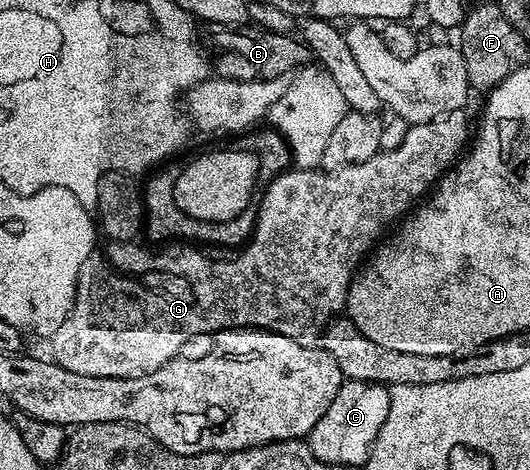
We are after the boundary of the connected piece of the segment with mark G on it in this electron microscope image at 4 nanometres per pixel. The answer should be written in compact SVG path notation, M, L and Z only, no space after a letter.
M466 109L455 110L451 114L443 115L441 118L434 118L432 122L417 124L416 126L410 125L408 135L405 136L405 140L400 145L391 149L384 149L382 152L374 154L369 160L365 160L356 166L342 166L340 170L334 172L324 172L319 168L313 170L288 168L274 175L270 179L271 183L268 184L267 191L263 194L263 203L258 203L255 229L246 245L236 253L240 253L236 258L210 258L206 254L206 252L208 253L206 249L195 244L171 244L168 245L171 246L168 250L146 250L143 246L135 246L139 244L134 241L117 242L111 240L106 243L108 246L100 245L92 250L90 256L83 262L83 267L79 273L79 283L75 289L75 302L71 305L69 316L65 316L61 328L57 328L57 332L50 335L49 342L51 342L52 354L50 354L50 357L55 365L65 368L69 372L77 372L81 376L133 378L137 374L153 372L157 368L169 364L174 358L180 357L182 350L179 349L190 338L195 338L198 334L212 333L211 335L214 335L224 328L269 328L275 334L284 334L298 342L304 344L314 343L316 341L315 337L318 334L320 337L328 323L346 307L347 290L351 287L351 279L355 277L361 263L368 257L373 243L384 237L383 229L390 222L396 221L395 223L398 223L438 183L439 179L459 161L465 147L468 145L467 129L470 128L471 122L467 119L467 113Z

